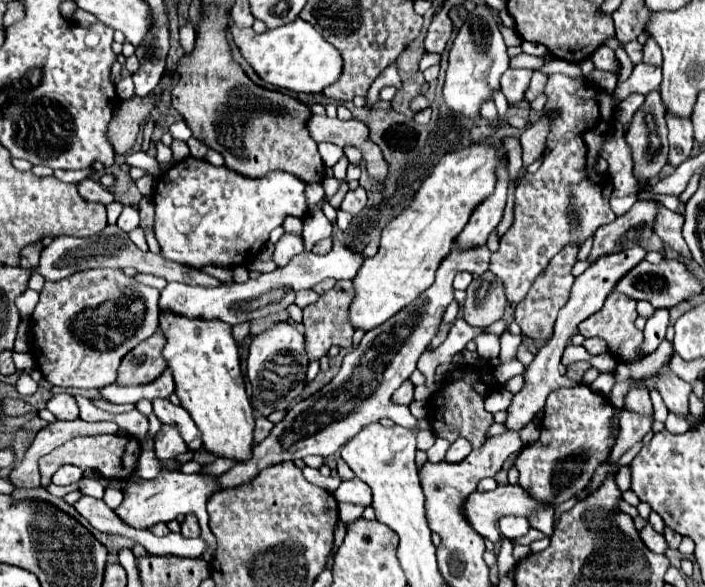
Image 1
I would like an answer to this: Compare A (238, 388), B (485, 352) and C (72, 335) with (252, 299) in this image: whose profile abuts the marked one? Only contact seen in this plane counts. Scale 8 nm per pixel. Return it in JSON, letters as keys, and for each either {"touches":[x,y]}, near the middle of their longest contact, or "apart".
{"A":{"touches":[196,318]},"B":"apart","C":{"touches":[158,303]}}

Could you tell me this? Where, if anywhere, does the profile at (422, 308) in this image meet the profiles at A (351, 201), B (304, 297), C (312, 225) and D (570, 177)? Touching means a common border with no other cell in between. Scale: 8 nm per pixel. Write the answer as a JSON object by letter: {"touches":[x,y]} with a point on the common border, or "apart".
{"A":"apart","B":"apart","C":"apart","D":{"touches":[489,261]}}

